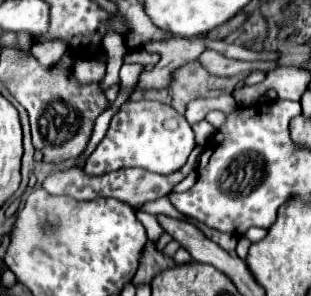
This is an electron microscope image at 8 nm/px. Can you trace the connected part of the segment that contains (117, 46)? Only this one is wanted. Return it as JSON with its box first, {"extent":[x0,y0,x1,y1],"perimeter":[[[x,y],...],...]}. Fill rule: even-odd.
{"extent":[100,26,127,92],"perimeter":[[[108,26],[102,45],[107,51],[108,57],[106,74],[100,85],[102,91],[105,92],[106,88],[114,84],[120,84],[119,71],[123,64],[123,56],[127,53],[127,48],[124,44],[123,37],[110,26]]]}

